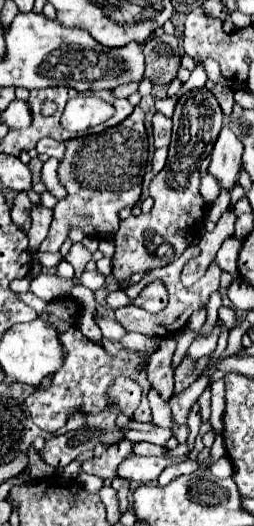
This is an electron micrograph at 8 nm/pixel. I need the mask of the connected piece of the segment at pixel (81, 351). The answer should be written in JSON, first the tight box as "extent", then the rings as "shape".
{"extent":[25,327,151,431],"shape":[[[71,327],[59,335],[63,349],[67,349],[67,357],[59,373],[55,373],[51,385],[40,391],[31,394],[26,400],[25,405],[30,413],[33,423],[43,429],[43,431],[57,431],[65,425],[69,413],[81,411],[81,413],[99,413],[105,409],[105,391],[113,383],[117,375],[127,375],[135,379],[143,387],[143,399],[139,409],[135,411],[133,419],[149,423],[151,421],[151,409],[147,401],[147,393],[151,389],[151,383],[147,379],[147,363],[149,359],[139,353],[131,353],[127,349],[121,349],[117,355],[109,355],[103,347],[97,343],[89,341],[81,331],[73,331]]]}

